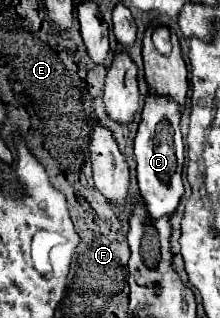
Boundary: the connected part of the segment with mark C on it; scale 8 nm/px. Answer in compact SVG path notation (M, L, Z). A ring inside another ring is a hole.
M148 91L146 103L140 115L138 133L134 139L134 157L138 161L138 185L146 201L148 213L152 219L162 215L172 215L184 193L182 187L182 163L184 163L184 141L180 133L180 105L168 101L166 97L156 97Z

